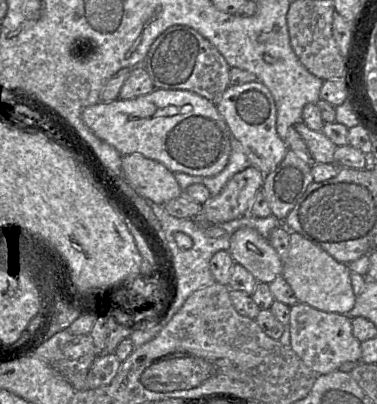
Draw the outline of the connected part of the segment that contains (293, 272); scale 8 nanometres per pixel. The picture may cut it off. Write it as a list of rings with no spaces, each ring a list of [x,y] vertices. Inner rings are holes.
[[[290,232],[289,253],[284,261],[282,276],[290,285],[298,302],[324,312],[346,314],[355,304],[351,271],[348,264],[335,260],[325,250],[297,232]]]

